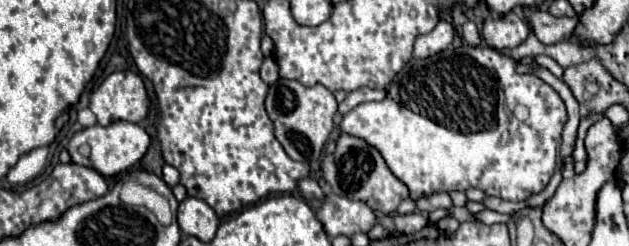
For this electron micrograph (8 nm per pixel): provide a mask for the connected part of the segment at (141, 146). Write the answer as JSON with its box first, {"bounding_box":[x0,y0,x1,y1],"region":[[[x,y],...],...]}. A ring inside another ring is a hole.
{"bounding_box":[68,120,150,178],"region":[[[118,120],[118,122],[112,122],[112,124],[108,124],[108,126],[94,124],[94,126],[82,128],[80,132],[76,132],[76,134],[70,138],[70,142],[68,142],[68,152],[70,152],[70,158],[72,158],[76,164],[90,166],[90,168],[98,170],[102,176],[110,178],[110,176],[128,172],[128,170],[132,168],[132,164],[136,164],[136,162],[146,154],[148,144],[150,144],[150,136],[148,136],[138,124]],[[82,144],[88,144],[88,146],[90,146],[90,156],[88,156],[88,158],[78,152]]]}

